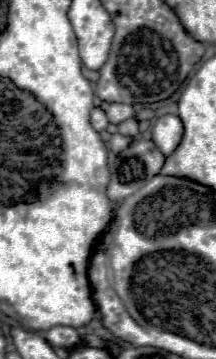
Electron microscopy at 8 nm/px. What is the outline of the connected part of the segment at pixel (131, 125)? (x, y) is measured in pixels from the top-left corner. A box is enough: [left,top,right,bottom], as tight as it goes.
[119,118,139,138]

